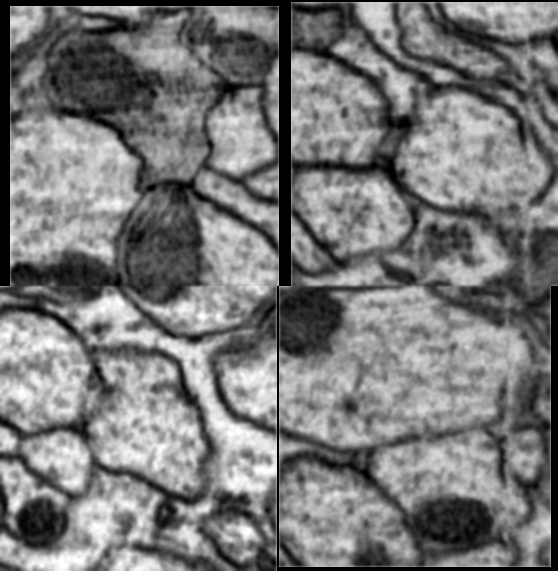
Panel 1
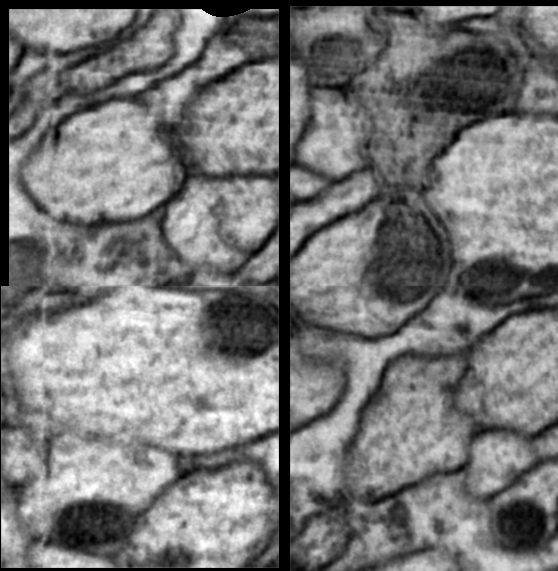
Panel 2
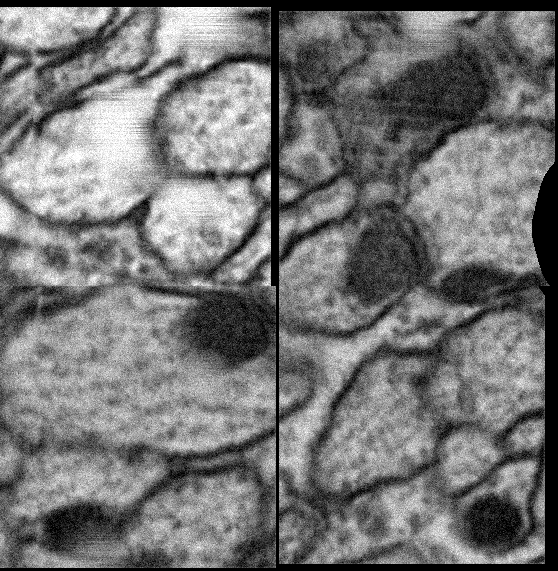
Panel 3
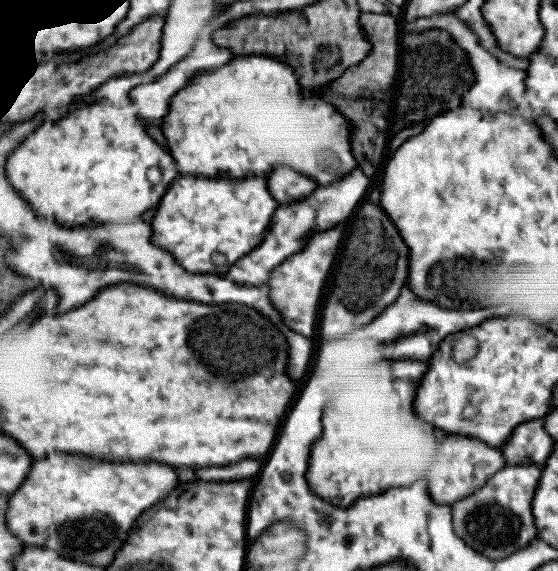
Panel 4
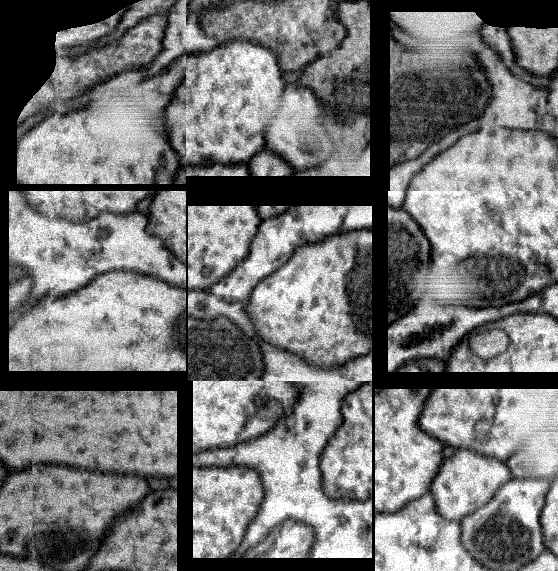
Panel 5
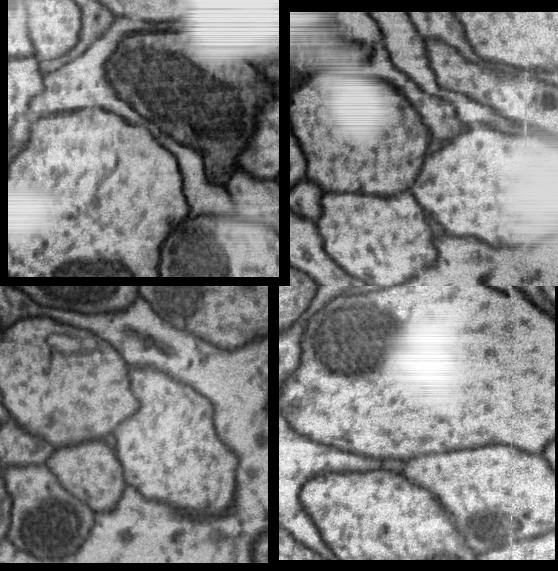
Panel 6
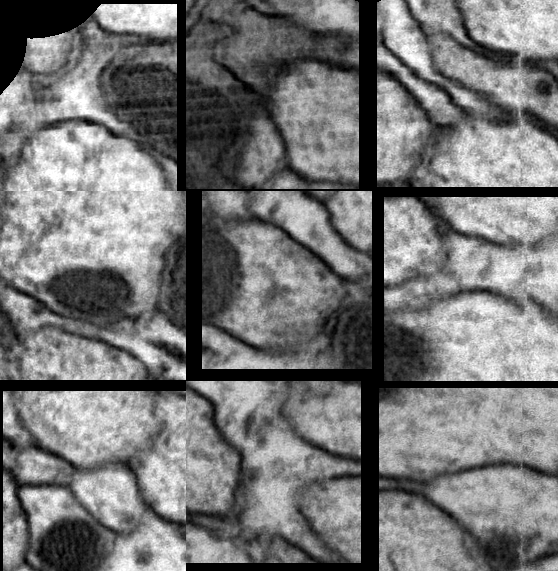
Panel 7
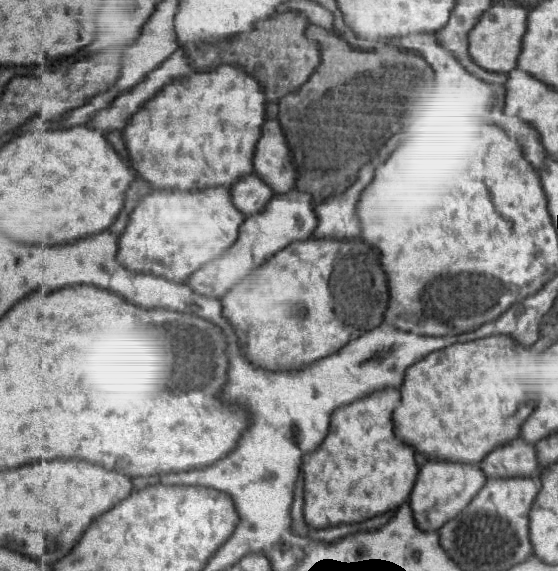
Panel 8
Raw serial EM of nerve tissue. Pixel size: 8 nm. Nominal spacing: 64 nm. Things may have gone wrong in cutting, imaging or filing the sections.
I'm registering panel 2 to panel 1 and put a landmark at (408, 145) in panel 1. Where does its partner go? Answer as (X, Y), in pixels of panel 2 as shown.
(170, 152)

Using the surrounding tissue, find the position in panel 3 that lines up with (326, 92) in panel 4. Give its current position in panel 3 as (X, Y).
(311, 100)

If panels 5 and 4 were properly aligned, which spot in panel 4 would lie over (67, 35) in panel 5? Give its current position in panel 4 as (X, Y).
(60, 45)

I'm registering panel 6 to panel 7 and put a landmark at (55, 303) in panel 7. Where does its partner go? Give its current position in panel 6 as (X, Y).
(44, 296)

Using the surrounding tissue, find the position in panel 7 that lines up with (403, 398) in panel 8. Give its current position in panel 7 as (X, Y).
(156, 407)

